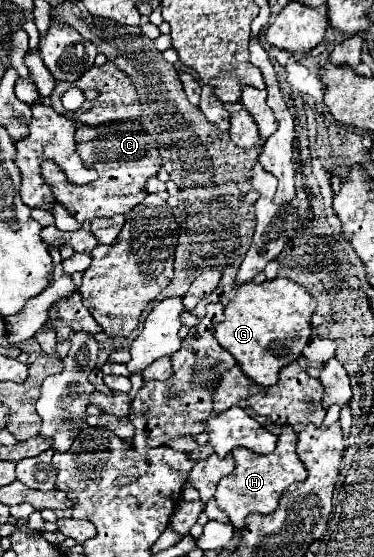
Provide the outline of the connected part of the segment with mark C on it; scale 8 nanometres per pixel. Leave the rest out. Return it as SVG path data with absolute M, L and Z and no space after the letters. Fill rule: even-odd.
M172 105L168 113L142 113L140 121L112 121L98 127L82 125L76 131L78 153L84 165L98 171L98 179L82 187L68 185L68 181L62 181L62 173L60 169L56 169L56 165L52 165L52 161L44 161L42 173L48 185L52 185L56 201L64 205L78 221L88 221L94 217L114 217L118 213L124 215L144 201L144 197L148 195L146 181L158 175L162 167L160 145L154 135L148 133L148 129L196 129L206 125L208 121L198 107L180 109L180 105Z

